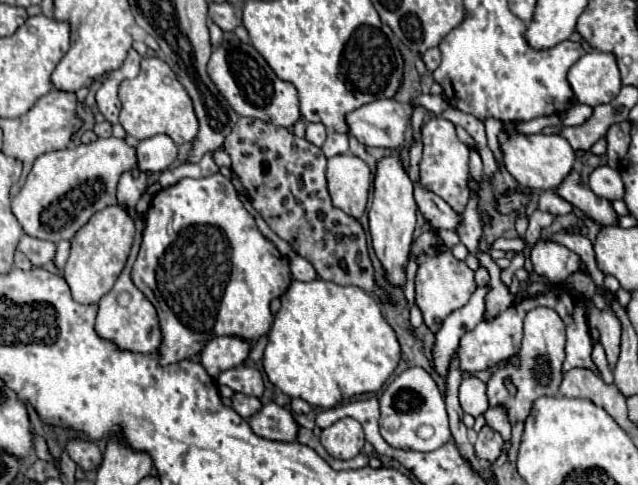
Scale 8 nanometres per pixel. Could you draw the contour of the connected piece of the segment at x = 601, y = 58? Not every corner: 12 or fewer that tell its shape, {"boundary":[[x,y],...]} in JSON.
{"boundary":[[584,54],[568,70],[576,100],[594,108],[622,88],[616,56]]}

